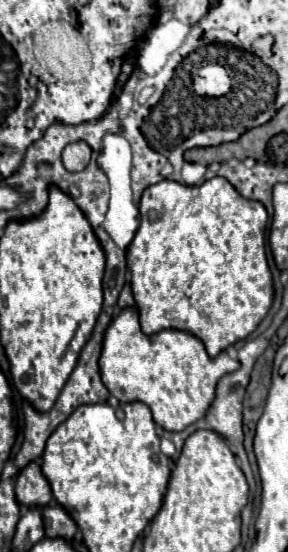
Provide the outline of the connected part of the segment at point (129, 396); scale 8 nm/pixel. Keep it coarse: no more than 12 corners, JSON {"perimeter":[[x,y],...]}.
{"perimeter":[[122,308],[104,332],[100,376],[180,432],[216,382],[240,368],[184,330],[140,328]]}

